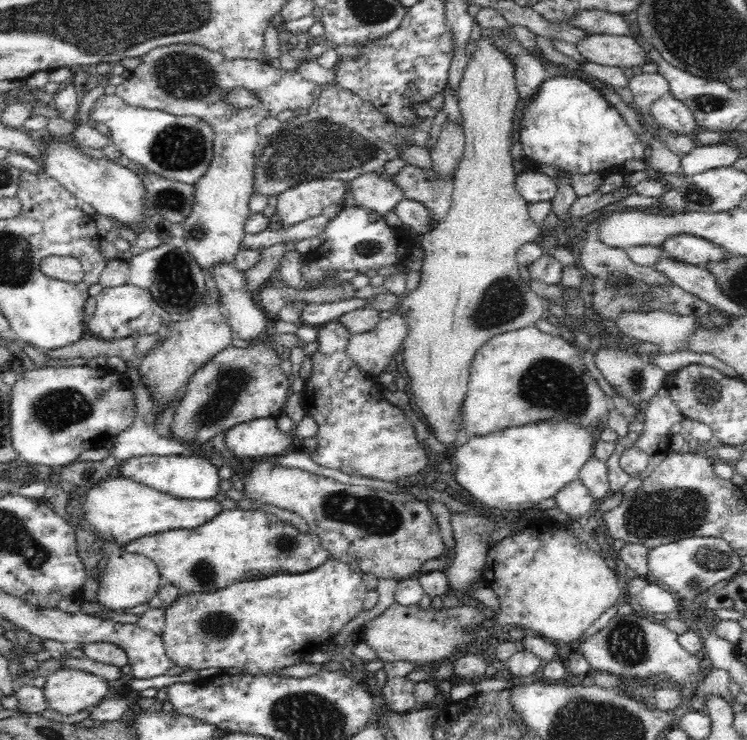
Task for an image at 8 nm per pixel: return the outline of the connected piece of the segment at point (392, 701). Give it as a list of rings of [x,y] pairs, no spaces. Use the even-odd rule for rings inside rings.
[[[394,677],[387,679],[382,687],[382,698],[385,701],[385,710],[396,713],[407,713],[415,710],[415,686],[408,677]]]

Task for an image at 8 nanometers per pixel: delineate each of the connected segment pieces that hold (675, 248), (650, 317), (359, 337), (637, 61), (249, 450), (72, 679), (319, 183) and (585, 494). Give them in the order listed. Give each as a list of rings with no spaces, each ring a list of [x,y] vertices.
[[[682,234],[672,236],[666,243],[660,244],[666,251],[664,257],[674,257],[686,264],[694,264],[705,267],[710,261],[724,260],[729,254],[709,240]]]
[[[648,309],[620,313],[613,325],[623,336],[656,343],[660,353],[668,354],[687,350],[686,340],[698,323],[694,315]]]
[[[392,311],[389,318],[381,320],[368,332],[351,334],[346,345],[346,355],[362,370],[372,374],[380,374],[390,369],[392,362],[394,362],[393,356],[398,352],[398,347],[401,346],[406,334],[406,322],[403,320],[403,316]]]
[[[590,34],[588,38],[574,43],[588,62],[602,66],[625,69],[651,62],[650,56],[642,49],[641,42],[635,36]]]
[[[260,418],[234,426],[226,432],[228,453],[238,461],[262,454],[286,454],[292,448],[292,436],[276,430],[275,418]]]
[[[62,668],[47,673],[43,686],[48,709],[65,716],[76,714],[99,702],[111,693],[108,681],[82,668]]]
[[[316,179],[296,184],[277,196],[275,214],[281,222],[279,226],[289,228],[320,216],[326,206],[341,204],[347,192],[347,182],[334,179]]]
[[[579,479],[564,486],[555,495],[555,498],[558,508],[575,520],[584,518],[596,501],[591,496],[589,489]]]

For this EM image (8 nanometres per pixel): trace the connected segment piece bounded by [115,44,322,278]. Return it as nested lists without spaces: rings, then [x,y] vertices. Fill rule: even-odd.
[[[168,44],[168,46],[154,48],[141,59],[142,62],[127,74],[126,80],[122,84],[117,86],[115,96],[132,107],[174,113],[174,116],[200,117],[215,132],[211,163],[206,172],[193,184],[195,188],[193,205],[182,225],[183,238],[191,258],[203,268],[205,276],[212,278],[212,273],[210,273],[212,266],[233,264],[236,254],[242,247],[242,238],[246,234],[246,220],[252,213],[249,209],[249,200],[255,193],[253,190],[254,151],[255,148],[258,148],[259,134],[257,130],[260,121],[266,117],[275,117],[282,110],[296,112],[299,108],[308,108],[319,97],[322,88],[314,82],[305,81],[293,65],[285,63],[280,68],[276,68],[270,63],[258,60],[230,60],[221,52],[214,52],[196,44]],[[234,88],[244,88],[254,92],[259,96],[258,102],[250,108],[231,108],[223,99]]]

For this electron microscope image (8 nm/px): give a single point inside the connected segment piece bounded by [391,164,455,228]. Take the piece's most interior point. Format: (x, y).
(422, 185)

